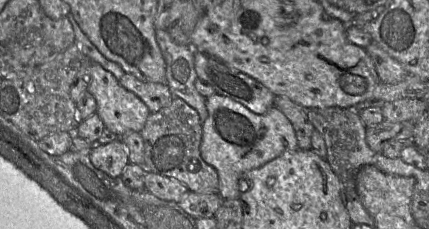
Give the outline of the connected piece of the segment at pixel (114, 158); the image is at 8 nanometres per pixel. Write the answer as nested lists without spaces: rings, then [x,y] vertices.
[[[121,139],[107,144],[95,144],[89,152],[93,165],[111,177],[119,177],[129,163],[128,151]]]

